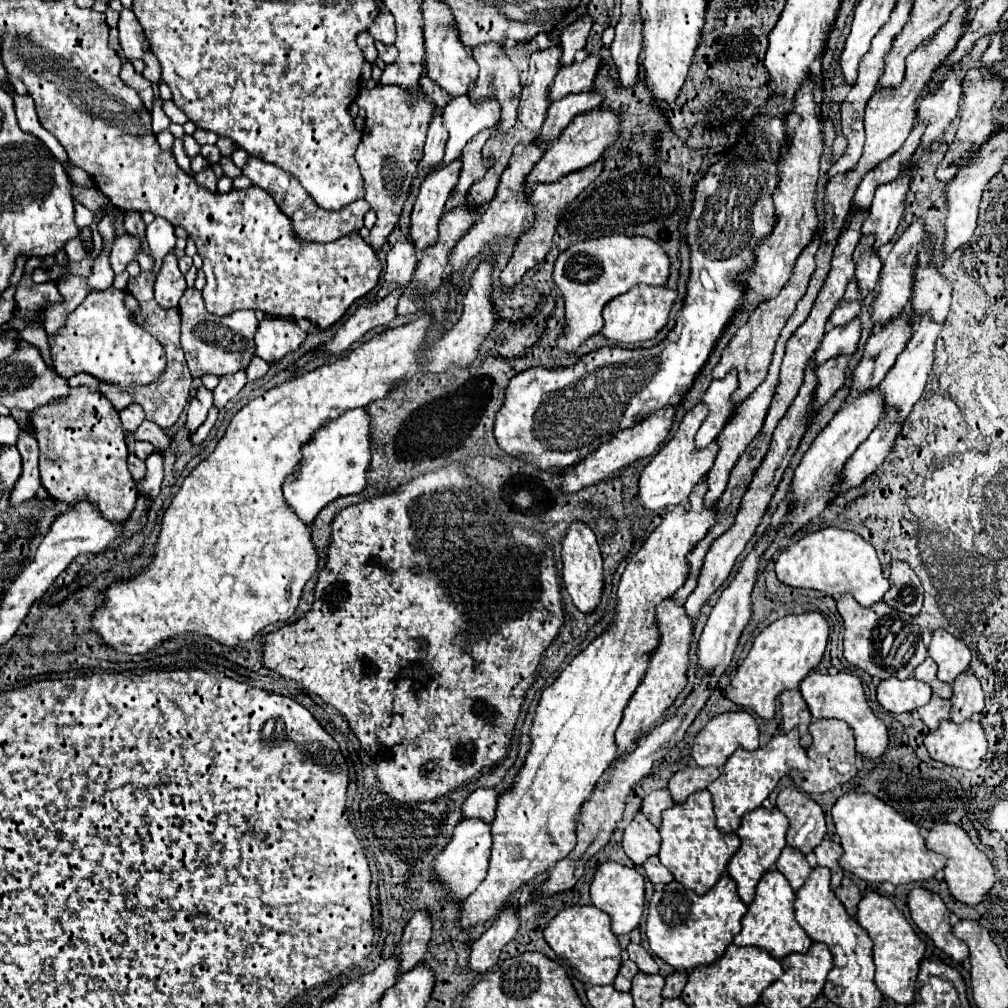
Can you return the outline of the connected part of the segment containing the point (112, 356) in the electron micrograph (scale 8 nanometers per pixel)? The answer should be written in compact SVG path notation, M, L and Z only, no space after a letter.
M114 286L106 290L90 290L84 302L68 314L64 328L60 328L58 334L48 336L52 364L62 378L72 378L86 372L102 382L120 386L122 390L132 384L146 386L160 378L160 374L166 370L164 348L134 322L124 298L126 292L116 290Z

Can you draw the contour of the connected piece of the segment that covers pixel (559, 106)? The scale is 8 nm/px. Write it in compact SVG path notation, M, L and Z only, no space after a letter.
M580 92L580 94L570 94L562 100L552 102L546 114L546 122L544 122L540 140L546 144L554 142L560 136L560 132L572 122L574 116L586 110L598 108L602 104L602 98L604 96L600 96L598 92Z

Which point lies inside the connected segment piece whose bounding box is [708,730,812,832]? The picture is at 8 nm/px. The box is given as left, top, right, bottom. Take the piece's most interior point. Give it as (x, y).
(747, 779)

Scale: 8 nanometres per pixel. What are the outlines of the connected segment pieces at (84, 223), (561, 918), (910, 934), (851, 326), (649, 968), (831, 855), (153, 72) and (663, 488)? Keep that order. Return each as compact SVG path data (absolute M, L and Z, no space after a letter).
M76 204L76 224L80 230L88 228L92 222L92 212L88 208L82 208L82 204Z
M570 906L558 912L548 926L544 928L544 940L556 952L556 956L574 968L580 982L594 984L612 984L620 968L620 944L610 930L608 914L600 912L596 906Z
M870 892L858 904L858 924L870 934L874 942L874 964L876 964L876 986L888 998L898 1004L912 1004L916 990L916 976L920 962L926 952L926 942L914 932L906 916L894 906L892 900Z
M854 318L852 322L836 326L830 332L826 332L818 352L815 352L817 366L822 365L828 358L836 358L840 354L854 354L860 342L860 334L862 334L860 318Z
M630 944L630 946L626 948L626 952L628 952L630 960L636 962L636 966L638 966L642 972L646 972L646 974L656 974L656 972L658 972L656 960L654 960L652 954L650 954L646 948L642 948L640 944Z
M826 838L824 842L820 842L820 846L816 846L814 854L816 854L818 866L830 868L830 872L832 872L832 888L836 888L842 882L842 876L844 876L842 868L838 866L838 860L842 856L842 846L832 842L830 838Z
M146 52L144 54L144 64L146 64L146 68L144 68L144 76L146 76L146 80L150 80L152 84L160 84L160 66L158 66L158 60L156 60L156 56L154 54L150 54L150 52Z
M696 404L682 420L682 424L678 426L676 434L670 438L670 442L666 442L660 452L652 458L652 462L642 470L640 476L640 490L638 490L638 500L642 502L644 508L650 510L662 510L662 508L672 508L676 504L684 504L694 488L694 484L704 478L704 474L712 468L712 462L716 460L716 450L720 448L718 442L714 440L712 444L708 444L704 450L696 448L694 444L694 436L696 430L700 428L700 424L704 422L708 414L708 406L704 404Z

